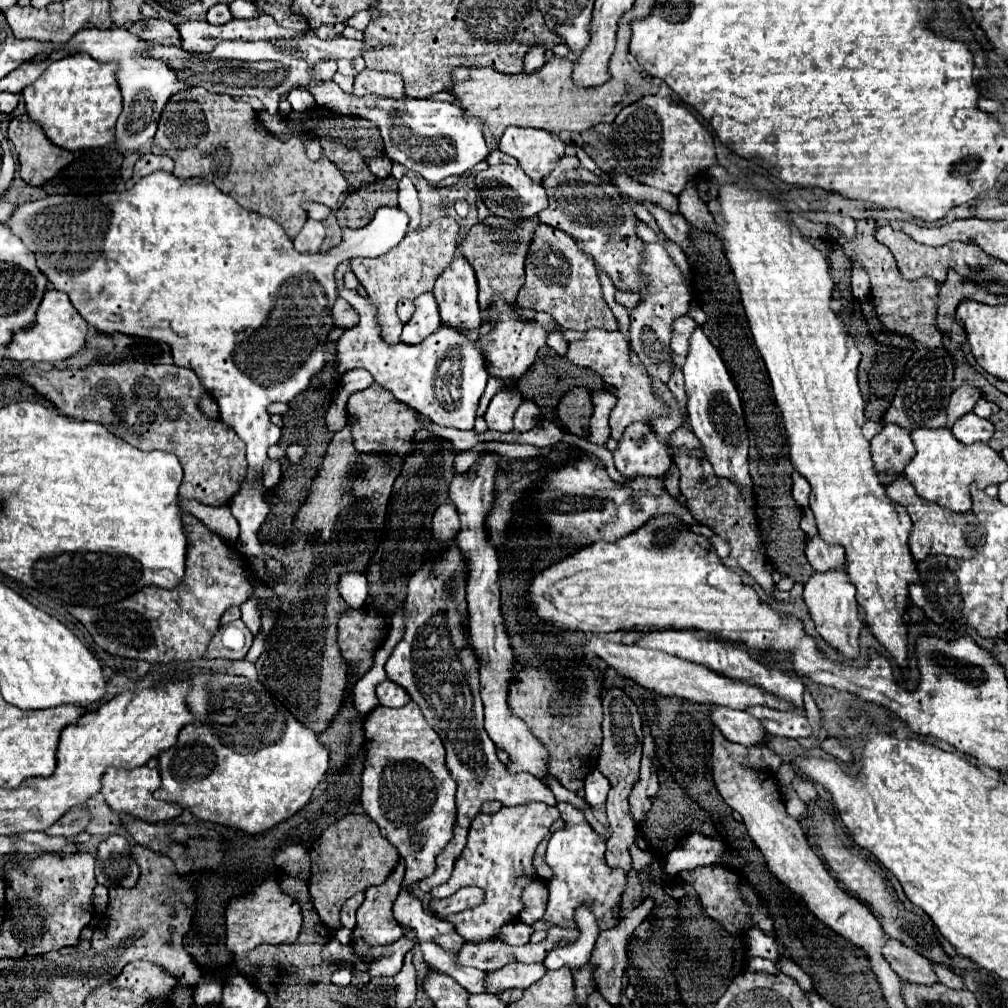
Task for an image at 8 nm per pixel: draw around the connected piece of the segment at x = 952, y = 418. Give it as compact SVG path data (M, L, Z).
M962 384L962 388L958 388L952 398L950 398L950 404L948 404L948 424L946 428L950 430L952 424L962 418L964 414L972 412L974 404L980 400L980 390L978 388L972 388L968 384Z

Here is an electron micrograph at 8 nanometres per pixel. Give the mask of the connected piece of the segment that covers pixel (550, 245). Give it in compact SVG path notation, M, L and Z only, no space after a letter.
M538 222L524 268L526 268L526 284L516 298L516 302L522 308L548 312L556 318L556 322L562 328L572 328L580 332L586 332L590 328L618 330L612 310L608 308L608 304L604 304L596 266L584 252L580 252L578 244L562 230L554 230L552 226Z

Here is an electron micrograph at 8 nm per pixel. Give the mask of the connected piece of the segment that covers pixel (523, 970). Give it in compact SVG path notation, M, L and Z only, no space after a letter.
M506 964L498 972L488 974L488 992L502 992L506 988L528 988L530 984L538 982L548 970L540 964Z

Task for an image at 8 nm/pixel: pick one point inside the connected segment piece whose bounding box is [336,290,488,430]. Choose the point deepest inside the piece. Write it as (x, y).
(443, 378)

